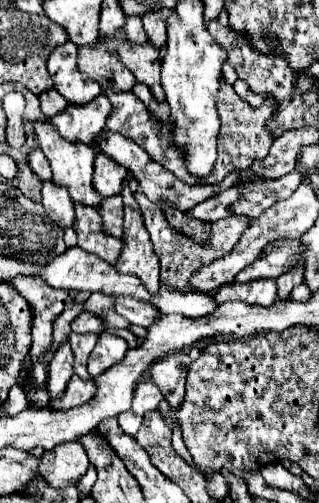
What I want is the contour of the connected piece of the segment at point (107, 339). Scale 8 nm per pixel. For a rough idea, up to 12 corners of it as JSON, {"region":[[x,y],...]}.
{"region":[[102,332],[88,358],[92,378],[126,354],[124,338]]}

